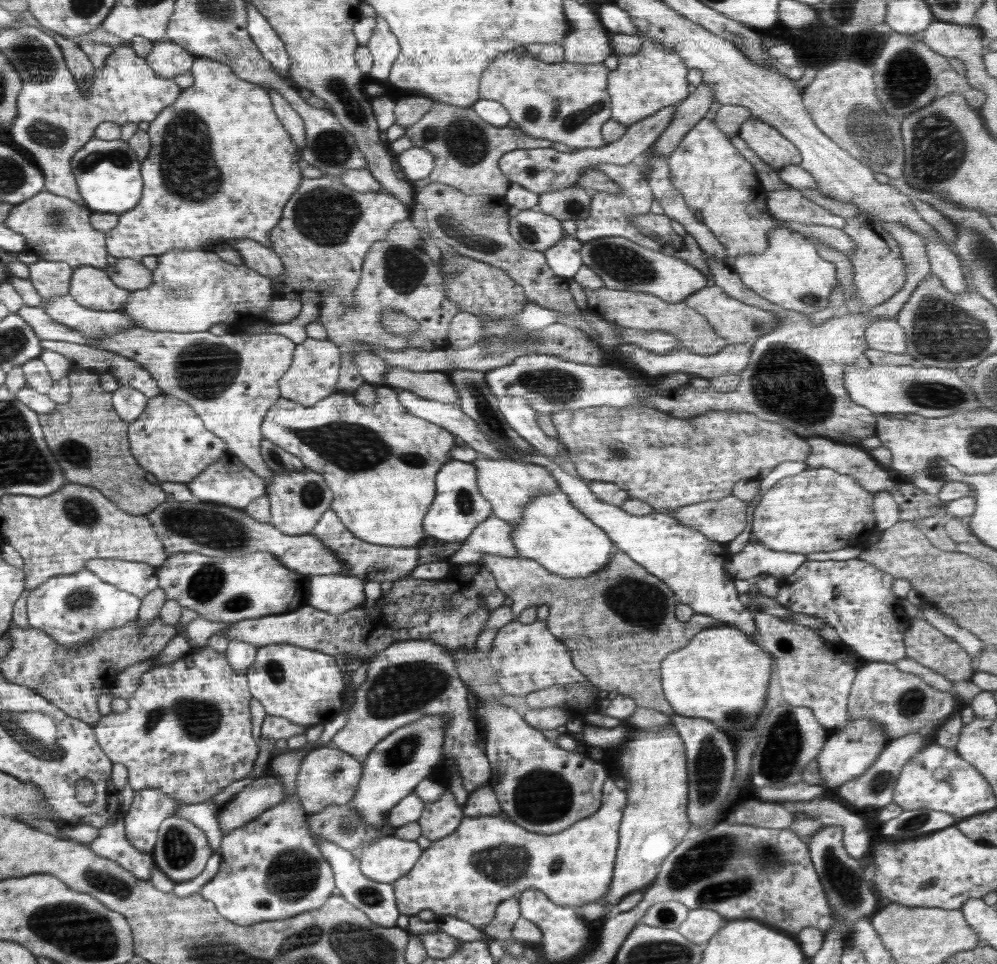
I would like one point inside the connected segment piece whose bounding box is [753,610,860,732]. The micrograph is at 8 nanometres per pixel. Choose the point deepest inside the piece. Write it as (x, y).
(813, 673)

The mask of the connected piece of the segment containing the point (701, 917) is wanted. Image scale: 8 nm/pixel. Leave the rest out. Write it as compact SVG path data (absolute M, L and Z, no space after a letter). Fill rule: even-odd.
M694 909L689 910L686 920L680 924L677 930L692 944L704 944L724 924L726 924L726 920L720 914L708 909Z

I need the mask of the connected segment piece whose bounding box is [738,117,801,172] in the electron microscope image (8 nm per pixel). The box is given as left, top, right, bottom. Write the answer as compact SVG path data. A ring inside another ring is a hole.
M754 117L746 119L740 125L738 135L754 150L760 160L776 172L782 167L800 164L801 153L794 144L760 119Z

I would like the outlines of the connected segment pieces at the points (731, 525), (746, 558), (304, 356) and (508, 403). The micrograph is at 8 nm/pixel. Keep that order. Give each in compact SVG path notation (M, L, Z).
M730 495L720 500L684 506L669 515L710 540L730 543L748 524L748 505L744 499Z
M751 540L744 546L742 551L732 554L732 558L724 562L724 569L726 569L735 580L748 580L748 578L754 578L754 576L760 576L760 574L776 576L776 578L780 579L782 576L792 574L804 561L806 561L806 555L804 554L770 550L766 548L764 544Z
M307 338L302 344L296 345L291 366L278 381L280 396L304 406L312 406L320 400L337 392L336 383L342 367L342 352L336 343L325 340Z
M504 396L498 399L498 408L508 425L520 434L528 444L534 446L536 453L546 456L558 456L562 446L558 438L548 436L538 426L538 412L528 406L520 396Z

